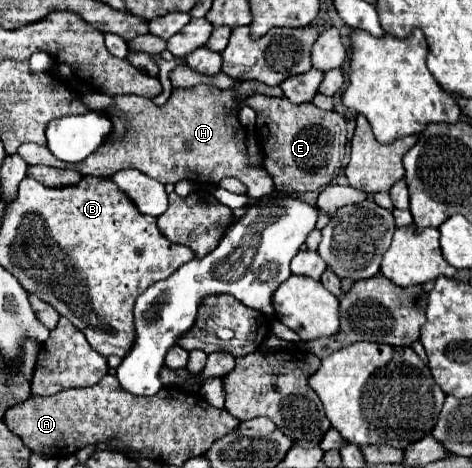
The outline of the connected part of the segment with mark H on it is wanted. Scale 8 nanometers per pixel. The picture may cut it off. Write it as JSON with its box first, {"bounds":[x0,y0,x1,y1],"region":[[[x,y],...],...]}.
{"bounds":[17,81,283,199],"region":[[[243,81],[243,85],[237,87],[237,93],[235,93],[235,89],[221,91],[211,85],[195,85],[191,89],[175,87],[165,105],[155,105],[151,99],[137,97],[137,95],[113,97],[113,107],[103,111],[111,119],[113,131],[109,133],[105,143],[95,153],[91,153],[85,161],[75,163],[75,165],[63,163],[45,145],[37,145],[37,143],[23,143],[17,149],[17,153],[27,161],[27,165],[51,165],[51,167],[61,167],[61,169],[73,169],[73,171],[81,173],[83,177],[111,177],[113,173],[117,173],[121,169],[139,169],[141,173],[157,179],[163,185],[183,181],[185,177],[187,177],[187,181],[201,181],[201,183],[217,185],[225,177],[237,177],[239,181],[245,183],[247,195],[251,199],[261,199],[261,197],[269,195],[269,191],[273,191],[275,187],[263,167],[251,167],[247,161],[245,129],[239,123],[239,117],[237,117],[239,105],[235,101],[235,97],[243,99],[253,93],[261,93],[261,95],[269,95],[269,97],[283,97],[283,91],[279,87],[269,87],[261,81]]]}

